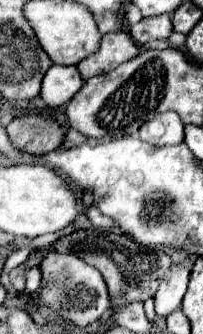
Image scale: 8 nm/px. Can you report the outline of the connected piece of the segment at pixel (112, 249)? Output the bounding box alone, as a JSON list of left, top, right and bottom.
[51,229,171,311]

